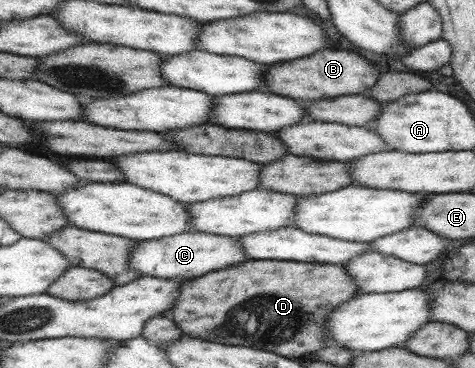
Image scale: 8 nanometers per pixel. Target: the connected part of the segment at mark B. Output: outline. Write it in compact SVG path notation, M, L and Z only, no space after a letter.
M320 49L310 57L302 57L293 61L268 65L264 84L272 94L286 96L301 102L330 99L346 95L360 95L362 90L374 87L378 80L378 72L360 56L346 52L345 49Z

